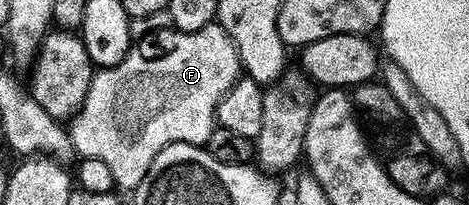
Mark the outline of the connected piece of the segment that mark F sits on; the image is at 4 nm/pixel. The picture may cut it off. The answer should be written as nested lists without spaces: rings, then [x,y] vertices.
[[[217,22],[195,32],[177,32],[173,26],[149,32],[131,43],[129,54],[116,66],[95,71],[82,109],[68,124],[74,151],[79,157],[99,159],[108,166],[119,189],[134,188],[150,176],[152,162],[164,146],[176,142],[205,145],[216,124],[212,113],[243,72],[242,60],[232,38]]]

